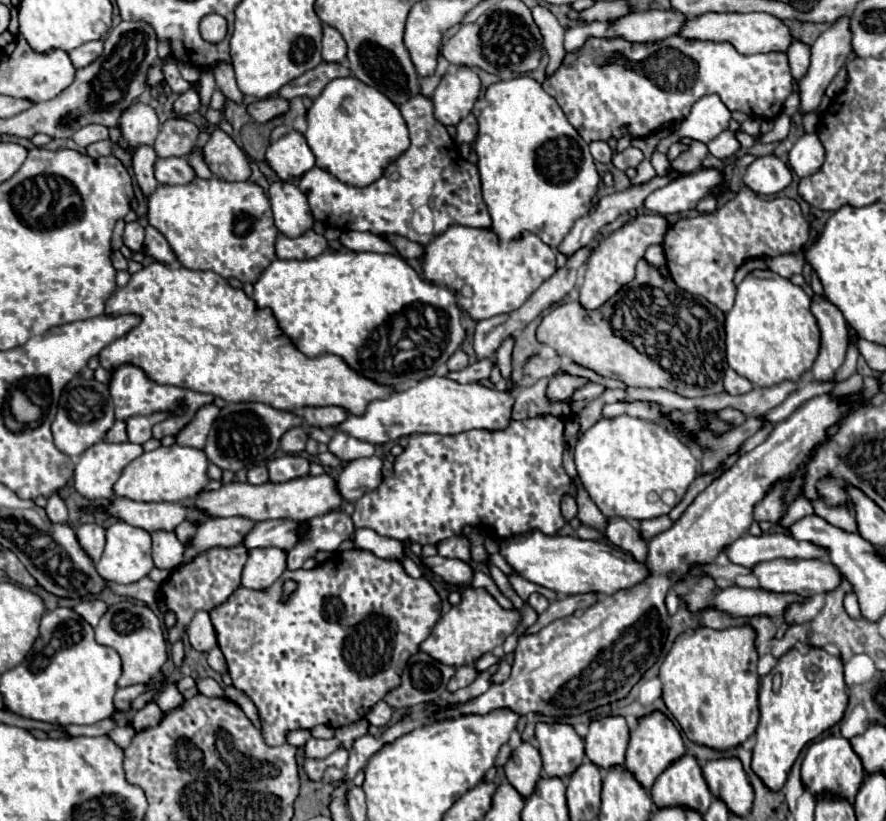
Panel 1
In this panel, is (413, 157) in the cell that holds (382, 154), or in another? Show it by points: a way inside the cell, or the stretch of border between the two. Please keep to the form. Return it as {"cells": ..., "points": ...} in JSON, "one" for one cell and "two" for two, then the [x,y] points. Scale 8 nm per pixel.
{"cells":"two","points":[[360,187],[367,187],[367,185],[380,179],[384,170],[410,147],[409,130],[403,117]]}

